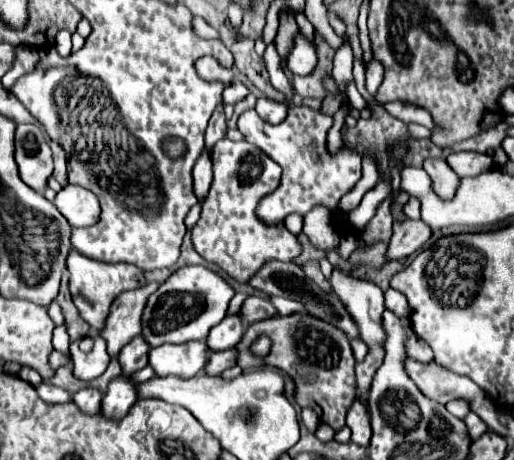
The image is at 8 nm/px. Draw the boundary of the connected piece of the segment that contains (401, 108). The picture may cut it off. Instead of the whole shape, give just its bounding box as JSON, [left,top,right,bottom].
[384,101,438,131]

